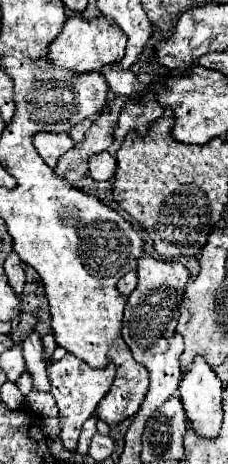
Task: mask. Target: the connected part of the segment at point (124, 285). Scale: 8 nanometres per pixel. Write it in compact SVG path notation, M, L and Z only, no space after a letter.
M127 272L127 274L117 282L117 290L119 290L123 296L129 296L131 290L135 290L135 284L137 284L137 274L135 274L135 272Z

